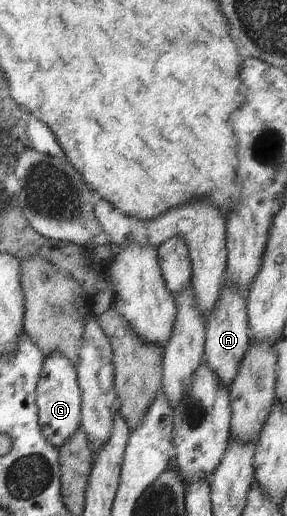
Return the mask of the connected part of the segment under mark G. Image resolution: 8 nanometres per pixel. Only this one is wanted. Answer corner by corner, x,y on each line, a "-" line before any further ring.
51,352
45,360
37,387
38,421
51,444
61,448
82,428
82,388
78,370
61,352

